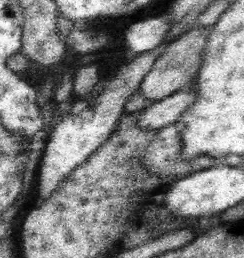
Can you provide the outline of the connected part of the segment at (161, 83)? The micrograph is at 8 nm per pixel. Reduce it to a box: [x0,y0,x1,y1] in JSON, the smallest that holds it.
[140,26,213,102]

